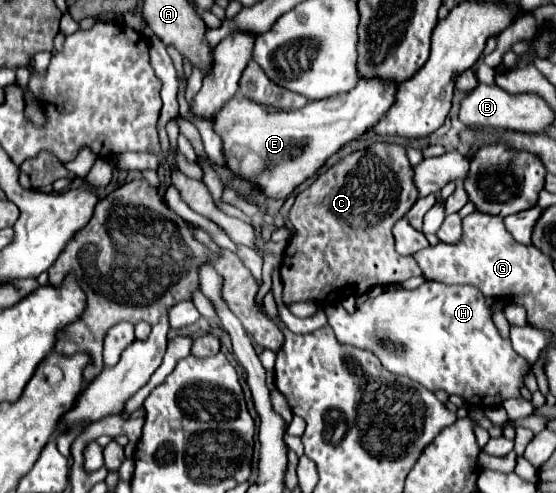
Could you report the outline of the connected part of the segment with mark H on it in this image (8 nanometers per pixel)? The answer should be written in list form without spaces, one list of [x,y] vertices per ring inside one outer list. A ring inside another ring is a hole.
[[[424,282],[414,290],[396,290],[382,292],[376,298],[368,298],[364,304],[356,306],[350,314],[342,304],[326,304],[324,312],[328,314],[328,324],[334,328],[336,338],[342,344],[352,344],[362,350],[370,350],[378,356],[382,366],[398,376],[408,376],[410,380],[426,386],[428,390],[446,390],[464,398],[472,406],[500,406],[508,396],[518,396],[524,386],[524,376],[530,370],[530,364],[516,356],[512,344],[504,340],[494,326],[486,298],[478,288],[472,286],[448,286],[442,282]]]

